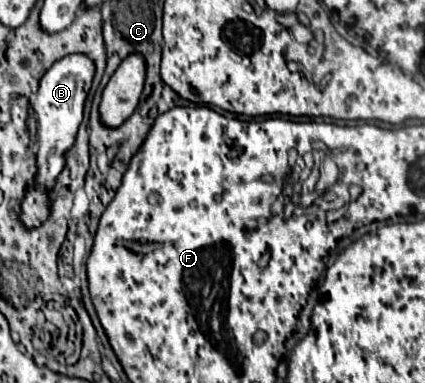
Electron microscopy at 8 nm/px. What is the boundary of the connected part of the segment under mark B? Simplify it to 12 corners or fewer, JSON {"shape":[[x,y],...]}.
{"shape":[[69,54],[39,82],[37,186],[25,226],[49,216],[45,190],[83,120],[95,62]]}

